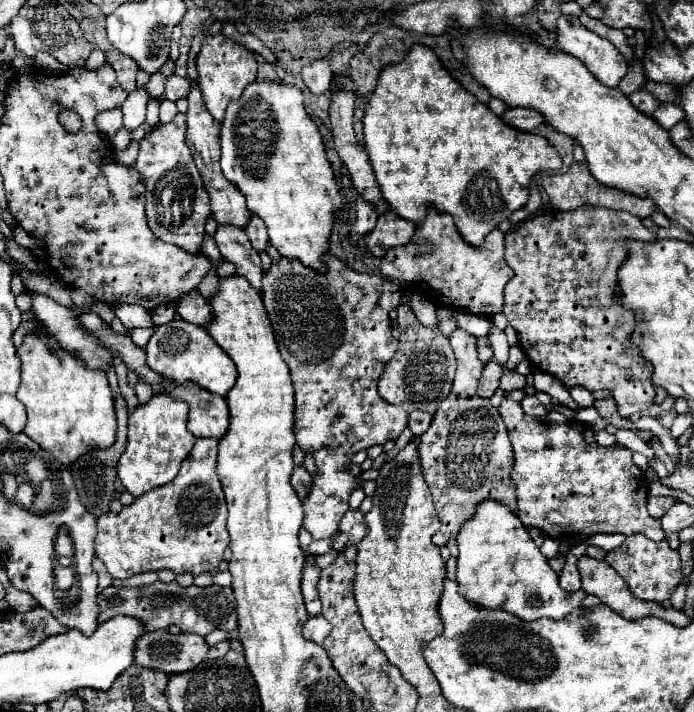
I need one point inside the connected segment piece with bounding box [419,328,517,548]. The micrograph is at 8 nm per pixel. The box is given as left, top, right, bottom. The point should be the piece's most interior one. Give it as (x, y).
(466, 456)

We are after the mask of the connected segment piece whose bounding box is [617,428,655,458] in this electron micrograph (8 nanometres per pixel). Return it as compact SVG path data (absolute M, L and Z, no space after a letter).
M619 428L619 430L617 430L617 446L625 446L625 448L629 448L631 452L641 452L641 454L647 456L647 458L653 458L653 456L655 456L653 448L651 448L647 442L643 442L643 440L637 436L635 430Z

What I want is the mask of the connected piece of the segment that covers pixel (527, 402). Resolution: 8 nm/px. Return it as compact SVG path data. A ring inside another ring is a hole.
M525 396L521 402L521 407L525 414L533 418L543 418L549 414L549 410L537 400L537 396Z

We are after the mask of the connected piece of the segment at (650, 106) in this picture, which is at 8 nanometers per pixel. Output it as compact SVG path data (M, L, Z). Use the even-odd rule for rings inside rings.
M637 90L637 92L633 92L633 94L629 96L629 100L633 102L633 106L635 106L637 110L641 110L641 112L647 114L647 116L651 116L651 114L657 110L657 106L659 106L659 100L657 100L651 92L647 92L647 90Z

